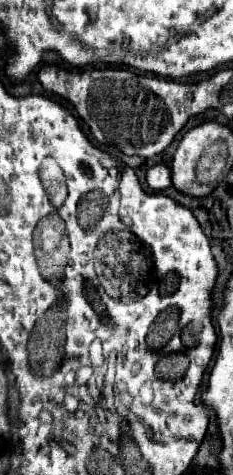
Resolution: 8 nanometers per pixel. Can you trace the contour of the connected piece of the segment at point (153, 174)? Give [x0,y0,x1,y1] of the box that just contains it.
[146,165,170,191]

